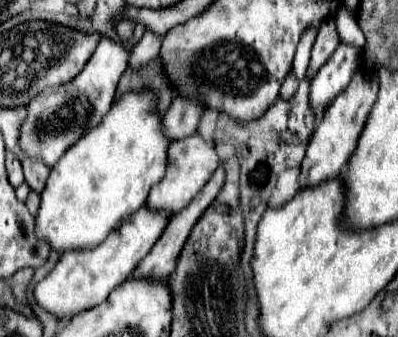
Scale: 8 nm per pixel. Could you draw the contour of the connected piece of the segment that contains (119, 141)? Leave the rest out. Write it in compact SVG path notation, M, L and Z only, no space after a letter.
M140 90L118 98L110 112L106 112L102 118L102 124L86 132L78 144L70 146L62 160L58 160L58 164L52 168L46 188L40 196L40 210L36 216L38 238L50 242L50 246L58 252L98 246L116 224L144 206L150 188L158 184L166 172L168 146L170 138L162 132L162 116L158 114L158 100L154 90Z

